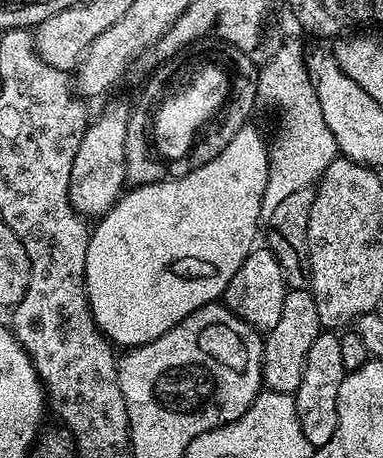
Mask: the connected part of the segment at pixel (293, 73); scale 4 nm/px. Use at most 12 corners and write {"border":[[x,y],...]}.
{"border":[[289,38],[260,63],[257,92],[277,106],[261,221],[321,181],[339,156]]}

